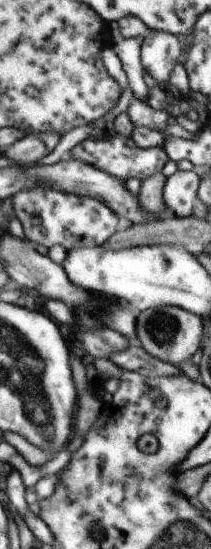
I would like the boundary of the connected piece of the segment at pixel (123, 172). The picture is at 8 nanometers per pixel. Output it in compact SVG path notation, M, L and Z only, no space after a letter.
M115 133L114 137L104 138L102 140L86 139L73 146L69 153L64 157L77 158L83 163L95 166L101 171L106 171L109 175L115 176L122 182L135 177L135 179L145 179L155 172L160 172L167 161L163 153L163 148L155 146L152 148L138 148L130 137L123 137Z

